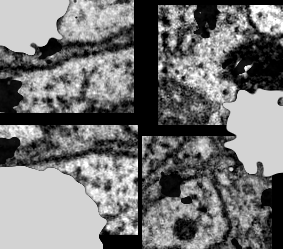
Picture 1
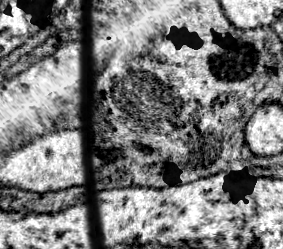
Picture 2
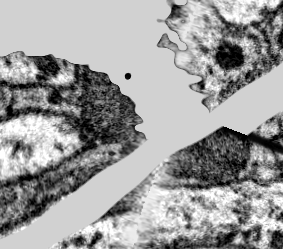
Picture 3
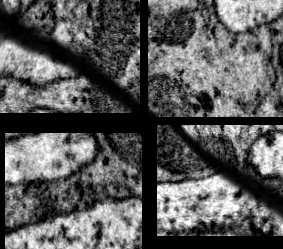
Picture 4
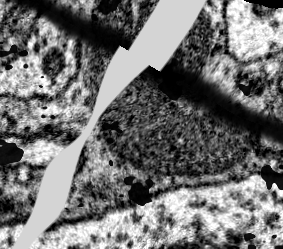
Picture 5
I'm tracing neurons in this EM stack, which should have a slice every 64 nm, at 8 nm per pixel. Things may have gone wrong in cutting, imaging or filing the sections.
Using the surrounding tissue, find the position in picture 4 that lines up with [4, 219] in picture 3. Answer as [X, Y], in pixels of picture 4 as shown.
[31, 210]

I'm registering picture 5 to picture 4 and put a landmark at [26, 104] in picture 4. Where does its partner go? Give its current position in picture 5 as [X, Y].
[34, 118]

